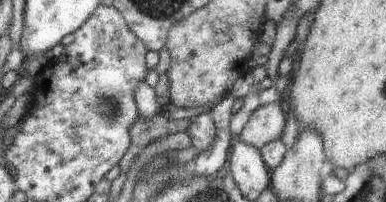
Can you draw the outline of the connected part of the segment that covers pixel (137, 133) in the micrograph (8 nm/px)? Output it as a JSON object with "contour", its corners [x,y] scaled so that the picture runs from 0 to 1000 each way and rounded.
{"contour":[[[407,559],[407,569],[391,579],[391,589],[360,579],[360,589],[339,619],[339,639],[334,639],[334,658],[339,658],[339,718],[334,738],[329,738],[324,787],[308,807],[313,837],[311,866],[316,866],[316,856],[326,861],[334,847],[334,822],[378,723],[433,663],[484,653],[492,619],[495,584],[438,594],[417,559]]]}

